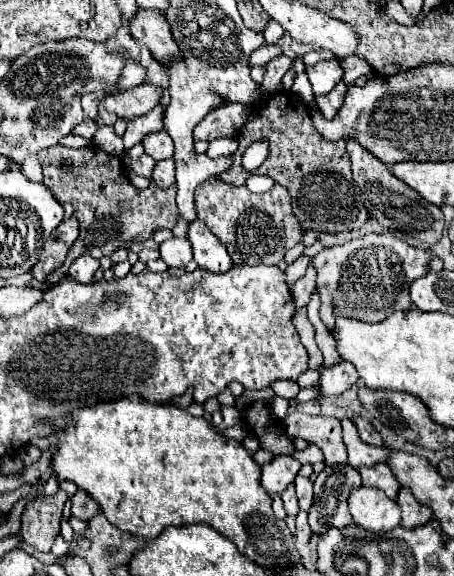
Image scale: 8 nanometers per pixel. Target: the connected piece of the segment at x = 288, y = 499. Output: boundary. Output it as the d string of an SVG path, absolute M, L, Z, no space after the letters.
M289 484L289 488L281 494L281 498L283 498L283 504L285 504L287 514L289 516L297 516L299 506L297 506L297 496L295 496L295 486L293 484Z

